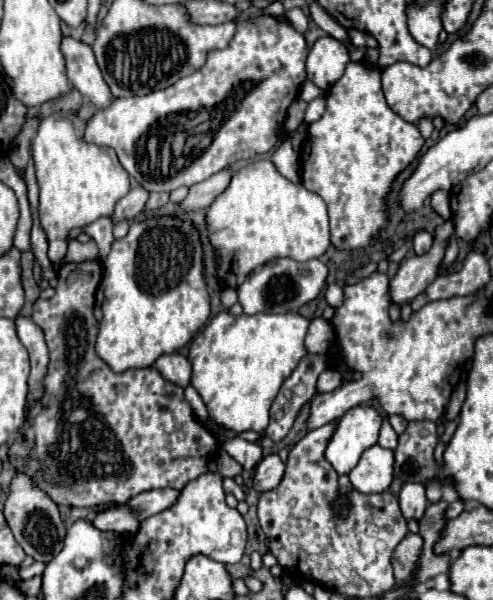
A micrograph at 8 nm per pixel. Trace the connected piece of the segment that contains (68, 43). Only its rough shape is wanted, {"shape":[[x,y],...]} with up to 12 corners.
{"shape":[[62,39],[68,81],[96,107],[114,97],[88,45]]}

